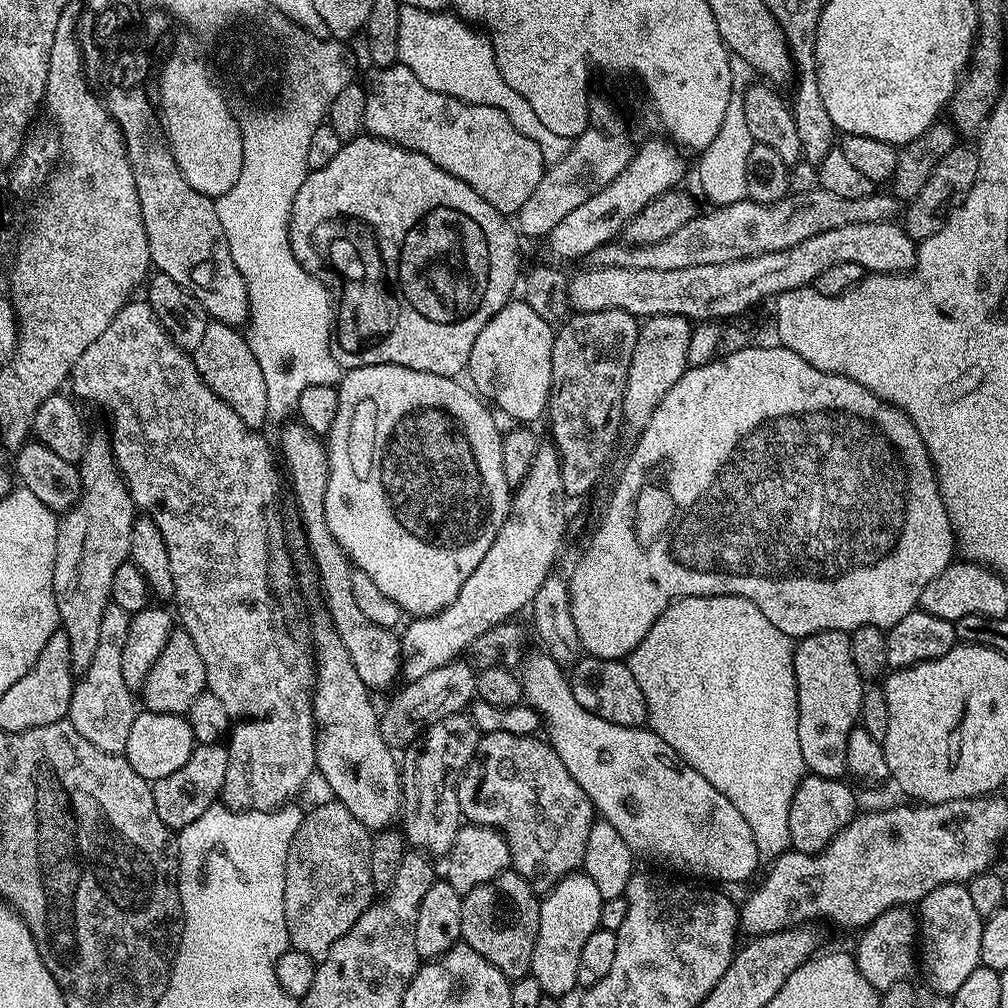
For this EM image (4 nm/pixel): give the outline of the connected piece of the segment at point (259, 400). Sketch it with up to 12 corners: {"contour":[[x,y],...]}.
{"contour":[[212,320],[196,369],[246,422],[269,423],[266,378],[248,336]]}

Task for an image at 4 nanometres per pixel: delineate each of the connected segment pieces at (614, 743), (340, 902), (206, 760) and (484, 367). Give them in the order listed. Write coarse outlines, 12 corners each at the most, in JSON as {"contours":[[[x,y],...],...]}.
{"contours":[[[536,650],[524,700],[633,857],[720,886],[746,818],[651,728],[581,704]],[[329,800],[290,844],[291,947],[323,958],[375,901],[373,833]],[[197,744],[152,784],[158,818],[179,830],[221,799],[229,749]],[[523,299],[474,338],[466,369],[489,405],[545,415],[554,328]]]}

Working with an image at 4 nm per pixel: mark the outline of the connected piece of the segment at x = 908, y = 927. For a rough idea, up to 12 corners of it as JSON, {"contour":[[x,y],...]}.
{"contour":[[913,909],[886,910],[859,933],[858,970],[877,990],[918,964]]}

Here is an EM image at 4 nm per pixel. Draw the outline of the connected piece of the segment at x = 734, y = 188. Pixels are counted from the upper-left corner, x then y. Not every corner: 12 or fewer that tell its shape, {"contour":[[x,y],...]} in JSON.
{"contour":[[729,55],[730,106],[696,176],[709,205],[748,199],[744,91],[754,83],[746,58]]}

